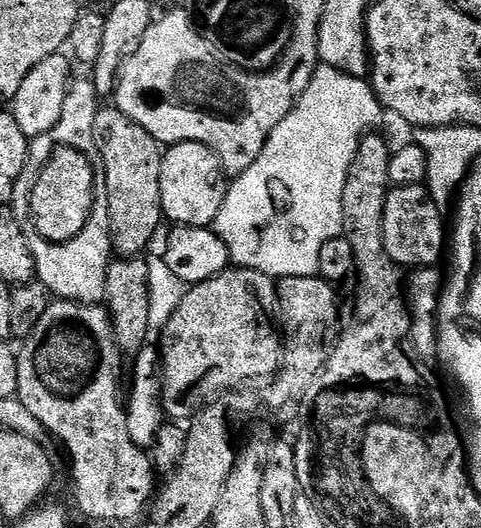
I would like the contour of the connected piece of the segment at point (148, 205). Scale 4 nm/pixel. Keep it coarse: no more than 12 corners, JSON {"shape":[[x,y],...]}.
{"shape":[[114,104],[93,120],[111,248],[164,225],[161,143]]}

